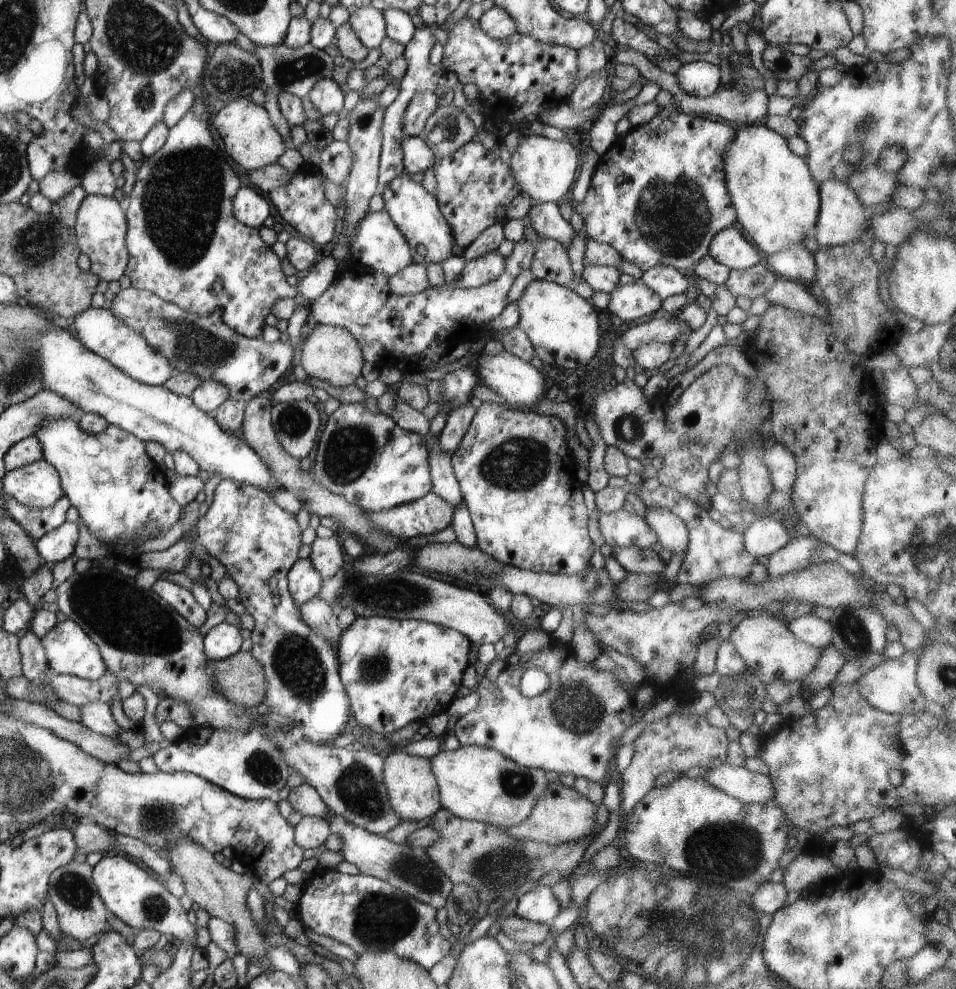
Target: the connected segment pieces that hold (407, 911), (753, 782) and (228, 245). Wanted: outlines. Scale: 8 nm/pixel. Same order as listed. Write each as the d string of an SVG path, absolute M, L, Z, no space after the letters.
M332 869L319 870L303 885L302 896L296 906L298 918L303 923L304 928L350 946L357 955L368 949L390 951L400 958L420 965L427 971L434 964L440 962L442 958L450 955L451 945L448 943L448 939L444 940L438 932L437 910L433 906L412 898L379 877L362 873L356 875L344 874Z
M722 763L709 769L704 778L721 791L745 803L766 804L775 800L775 788L768 775Z
M199 91L186 114L169 127L164 146L142 158L129 200L126 201L130 202L127 251L131 258L125 275L130 278L134 288L146 289L162 300L200 316L218 314L234 332L247 337L261 337L266 316L271 313L276 300L293 299L297 295L310 301L318 298L332 284L339 266L332 256L325 257L292 286L286 281L281 260L260 239L259 228L242 224L233 215L233 196L242 186L242 180L226 162L220 146L214 142L210 130L210 112L208 104L204 102L206 98Z

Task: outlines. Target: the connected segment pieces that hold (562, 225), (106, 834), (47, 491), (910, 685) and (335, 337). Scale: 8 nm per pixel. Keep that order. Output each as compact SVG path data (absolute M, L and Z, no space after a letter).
M557 202L532 204L529 210L529 226L538 235L561 242L566 248L574 238L572 225L564 220Z
M80 821L70 832L75 837L75 854L78 856L85 857L99 850L105 854L113 853L114 832L110 832L93 821Z
M46 459L7 471L2 484L6 497L37 509L51 507L64 495L58 469Z
M907 650L900 659L886 659L882 664L877 664L865 672L856 682L860 694L874 708L885 713L897 715L916 715L926 711L928 701L918 688L916 677L918 668L918 653Z
M311 323L307 325L305 337L301 340L299 364L308 376L318 377L334 386L352 385L361 375L365 360L361 346L345 329L339 326Z

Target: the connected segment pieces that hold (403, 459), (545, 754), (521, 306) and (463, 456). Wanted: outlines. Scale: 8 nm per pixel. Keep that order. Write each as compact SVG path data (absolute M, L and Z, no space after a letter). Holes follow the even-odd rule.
M342 403L329 415L310 471L324 488L372 513L414 502L432 488L429 452L423 438L400 428L386 412L371 412L362 403Z
M554 642L541 648L530 662L504 667L495 682L481 674L473 691L480 696L479 707L450 725L450 733L458 738L462 747L477 745L496 749L520 766L554 770L559 775L574 775L600 783L606 773L614 768L616 760L618 748L612 748L610 742L622 736L622 732L633 724L632 707L635 702L628 697L617 676L611 671L599 671L576 660L568 646ZM527 669L543 670L551 680L550 686L537 697L525 697L521 693L521 676Z
M534 279L526 286L517 304L519 310L517 326L527 334L542 362L575 371L586 366L598 352L600 348L598 310L592 303L575 293L570 286Z
M485 401L478 403L477 411L460 441L460 446L456 449L456 452L451 454L451 463L459 482L463 502L471 514L475 535L477 536L477 547L502 564L537 573L563 572L569 575L586 570L586 567L590 565L590 558L594 552L594 542L592 542L588 533L588 510L582 494L584 486L582 482L575 479L573 474L573 469L577 466L577 463L572 457L565 439L566 429L565 424L554 413L541 415L531 411L517 411L499 406L492 401Z

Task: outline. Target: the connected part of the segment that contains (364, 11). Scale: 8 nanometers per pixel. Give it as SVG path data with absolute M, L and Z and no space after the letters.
M371 6L359 8L350 15L348 22L358 40L370 50L379 48L387 36L383 12L377 8Z

